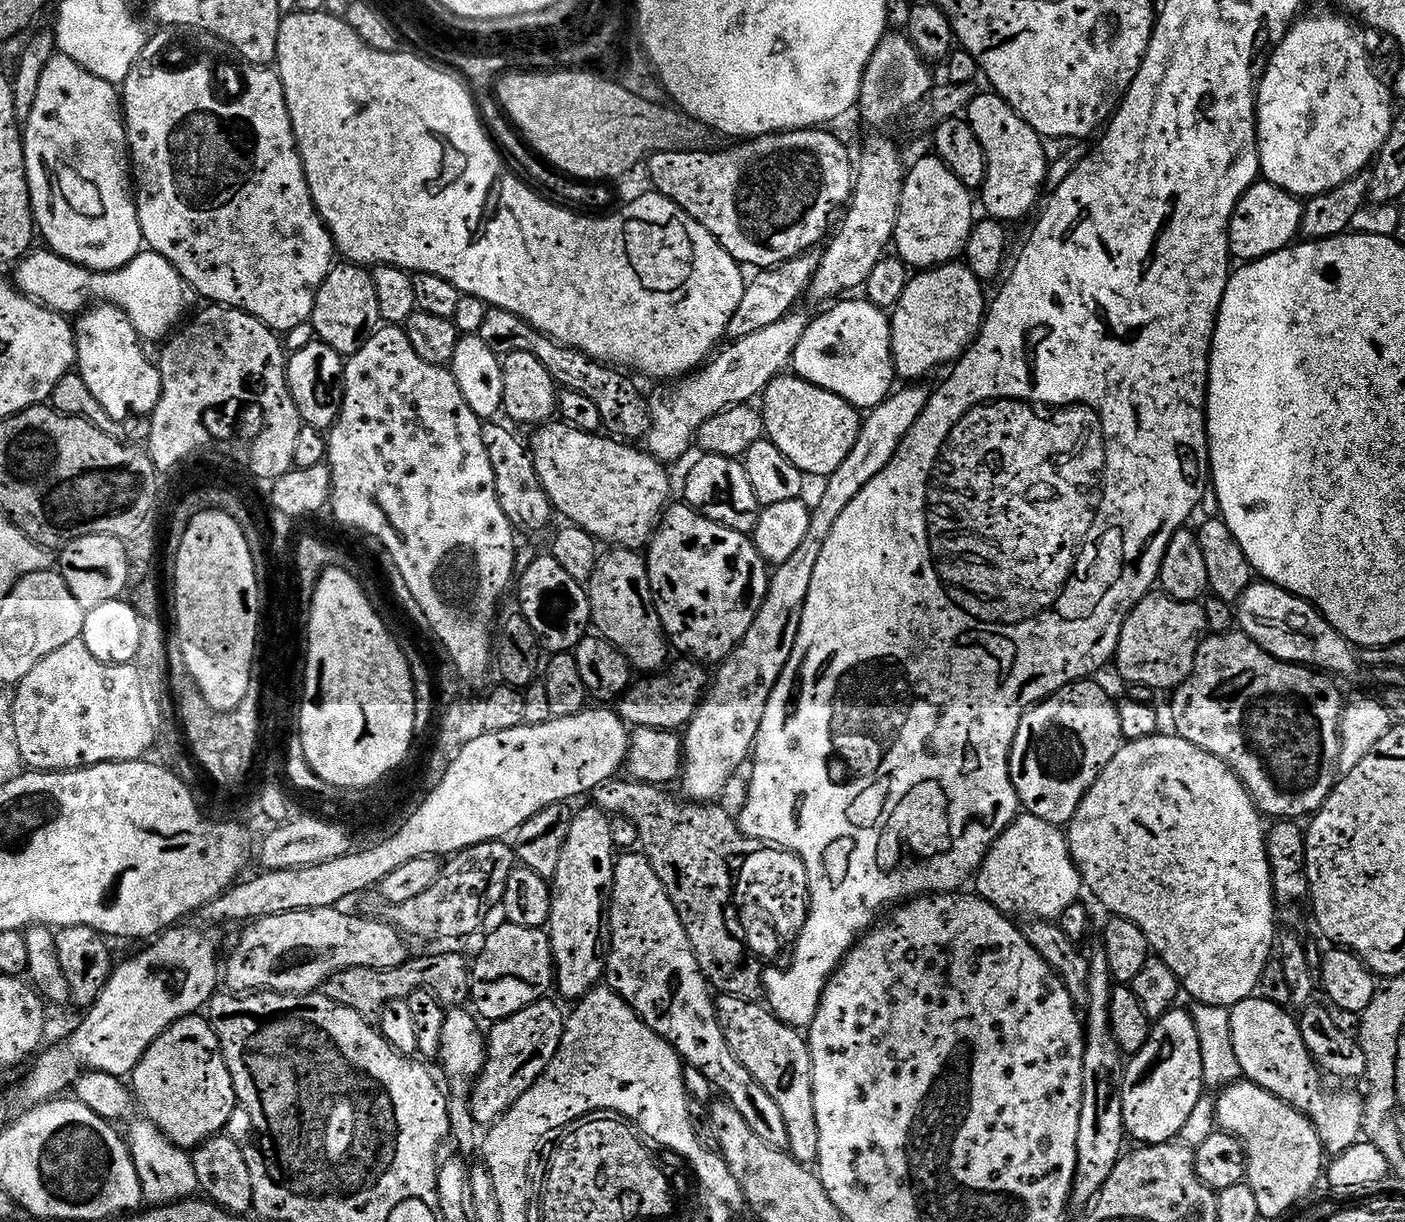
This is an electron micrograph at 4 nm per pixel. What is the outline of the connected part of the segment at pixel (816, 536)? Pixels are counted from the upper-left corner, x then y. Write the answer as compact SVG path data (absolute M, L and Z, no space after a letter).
M926 382L912 384L903 387L904 390L900 392L899 390L895 391L884 401L881 401L878 407L873 409L865 417L865 420L861 423L854 450L847 456L842 466L825 481L826 488L818 504L815 504L813 507L810 529L807 530L802 546L795 552L793 558L790 558L792 562L797 564L809 563L812 566L817 564L817 560L821 554L821 548L827 538L829 538L830 530L840 516L840 512L854 498L856 494L854 490L860 490L866 486L890 462L891 458L897 452L898 446L904 440L905 434L913 428L917 422L917 418L924 412L925 406L928 405L932 394L932 389L930 390L927 384Z

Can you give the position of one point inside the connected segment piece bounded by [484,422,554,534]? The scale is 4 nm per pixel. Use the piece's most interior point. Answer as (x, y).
(524, 501)

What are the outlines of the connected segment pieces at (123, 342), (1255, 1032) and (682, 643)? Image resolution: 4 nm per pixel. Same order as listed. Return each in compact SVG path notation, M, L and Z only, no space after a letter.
M97 303L89 307L87 311L79 317L80 321L75 321L74 331L76 333L76 362L75 367L86 382L90 394L98 398L98 406L110 414L110 418L121 422L127 422L131 416L151 417L160 401L160 370L155 363L148 361L148 356L144 353L145 345L139 333L136 332L128 319L126 312L116 308L112 304Z
M1249 998L1238 1002L1230 1010L1234 1054L1240 1063L1241 1073L1253 1084L1262 1086L1279 1100L1284 1100L1291 1108L1303 1112L1316 1128L1324 1148L1329 1153L1339 1154L1346 1151L1357 1142L1362 1128L1361 1101L1356 1101L1344 1092L1327 1092L1320 1085L1321 1073L1304 1044L1297 1017L1283 1012L1272 1000L1256 999Z
M687 503L675 504L663 513L662 523L655 529L646 548L648 577L652 583L652 592L656 595L656 608L660 612L664 633L673 649L688 648L699 636L712 636L712 640L697 646L697 654L728 654L737 645L733 637L748 628L750 614L755 613L768 596L769 565L760 557L751 535L722 526Z

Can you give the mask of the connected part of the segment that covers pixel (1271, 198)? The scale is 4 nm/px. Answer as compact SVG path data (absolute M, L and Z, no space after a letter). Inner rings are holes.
M1257 182L1240 197L1236 209L1232 211L1232 221L1228 223L1228 247L1237 261L1251 262L1269 256L1282 248L1289 247L1297 239L1301 220L1296 211L1302 207L1301 201L1286 190L1267 182Z

